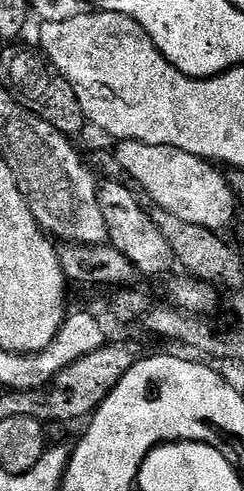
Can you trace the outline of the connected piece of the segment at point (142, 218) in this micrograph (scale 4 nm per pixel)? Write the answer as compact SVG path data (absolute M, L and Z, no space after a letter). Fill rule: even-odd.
M106 181L98 188L98 204L104 213L109 242L120 253L124 253L124 257L128 257L128 261L132 261L143 276L158 275L168 270L170 263L172 267L175 257L170 252L168 241L164 241L164 233L160 233L160 229L156 229L150 220L147 208L138 204L139 196L125 182L118 182L122 181Z

